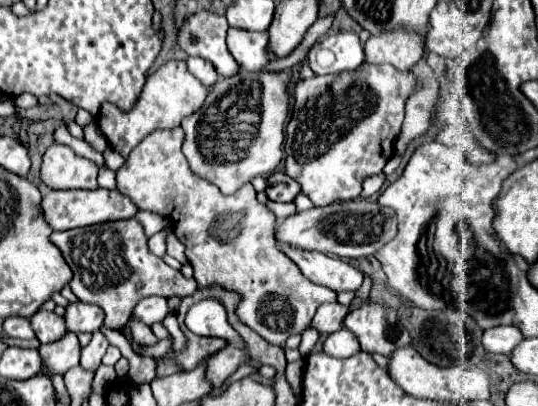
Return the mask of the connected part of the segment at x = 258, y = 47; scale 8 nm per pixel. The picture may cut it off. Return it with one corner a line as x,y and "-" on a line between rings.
245,29
227,31
227,49
233,55
233,59
247,71
259,71
265,63
273,61
273,57
265,53
265,45
267,45
265,31
245,31

